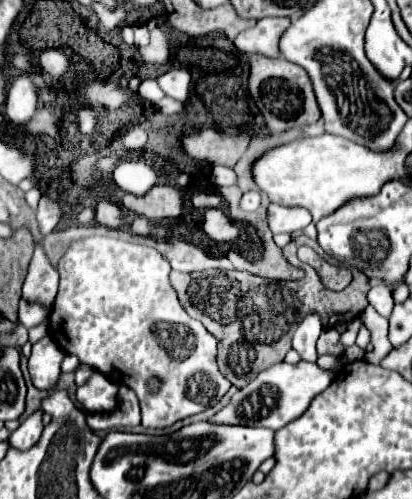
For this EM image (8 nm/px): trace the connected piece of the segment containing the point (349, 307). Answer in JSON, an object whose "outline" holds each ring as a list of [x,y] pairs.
{"outline":[[[307,268],[305,276],[297,282],[265,280],[239,270],[209,270],[191,274],[173,272],[171,278],[179,294],[181,306],[187,310],[187,314],[197,318],[217,338],[219,370],[237,388],[247,386],[259,374],[259,370],[265,370],[285,358],[285,354],[291,350],[291,336],[295,324],[307,312],[321,312],[323,326],[333,328],[343,320],[353,320],[369,304],[369,278],[357,268],[353,272],[353,282],[341,292],[325,288],[313,268]]]}

